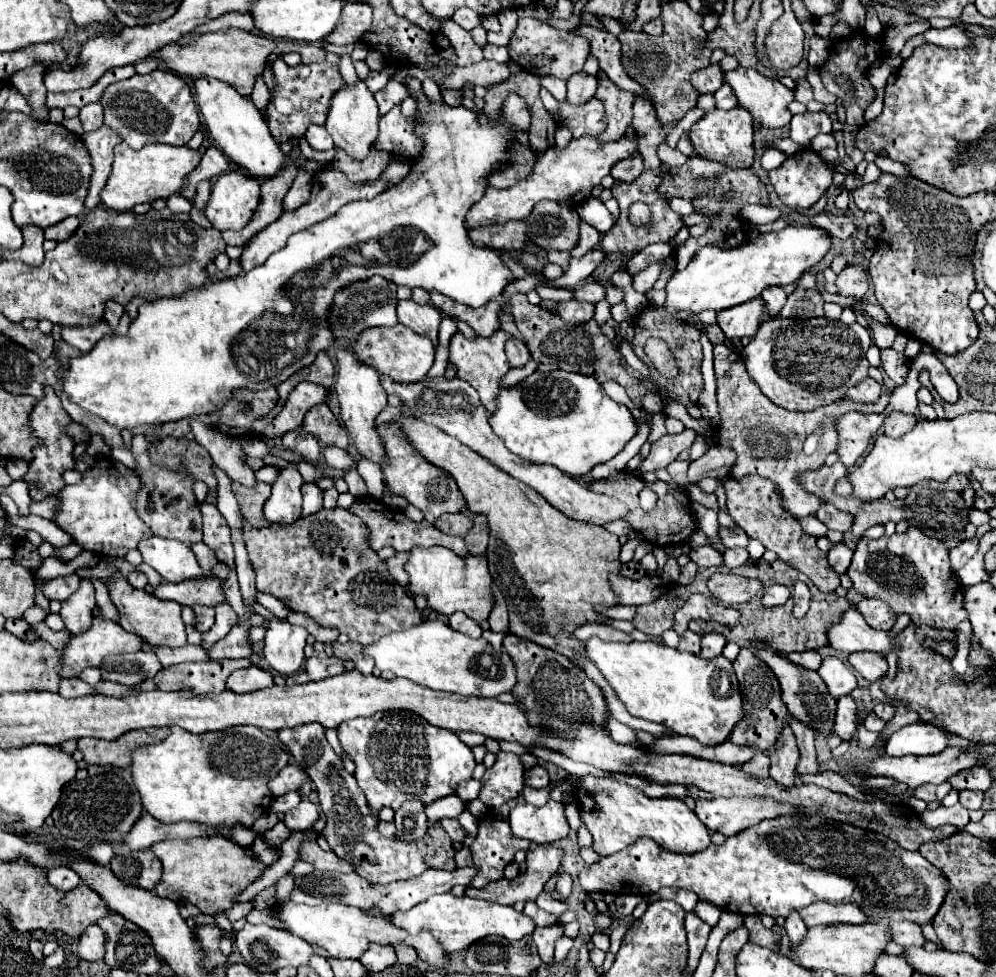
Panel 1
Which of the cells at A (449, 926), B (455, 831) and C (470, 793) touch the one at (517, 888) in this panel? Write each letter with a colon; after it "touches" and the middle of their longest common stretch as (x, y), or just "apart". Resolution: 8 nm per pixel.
A: touches (489, 900)
B: apart
C: apart

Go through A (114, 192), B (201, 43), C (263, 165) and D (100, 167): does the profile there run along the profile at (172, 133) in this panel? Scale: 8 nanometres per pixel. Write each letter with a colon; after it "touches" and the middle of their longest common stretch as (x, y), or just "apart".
A: touches (151, 143)
B: touches (175, 72)
C: touches (196, 104)
D: touches (113, 130)

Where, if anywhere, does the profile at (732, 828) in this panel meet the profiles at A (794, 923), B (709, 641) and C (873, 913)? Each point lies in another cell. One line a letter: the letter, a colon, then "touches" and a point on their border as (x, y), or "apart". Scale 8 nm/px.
A: apart
B: apart
C: touches (753, 826)

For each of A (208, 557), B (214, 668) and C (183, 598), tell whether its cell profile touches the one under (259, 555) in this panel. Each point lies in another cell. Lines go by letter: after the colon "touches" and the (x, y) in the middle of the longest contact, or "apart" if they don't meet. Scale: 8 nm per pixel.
A: apart
B: apart
C: apart

